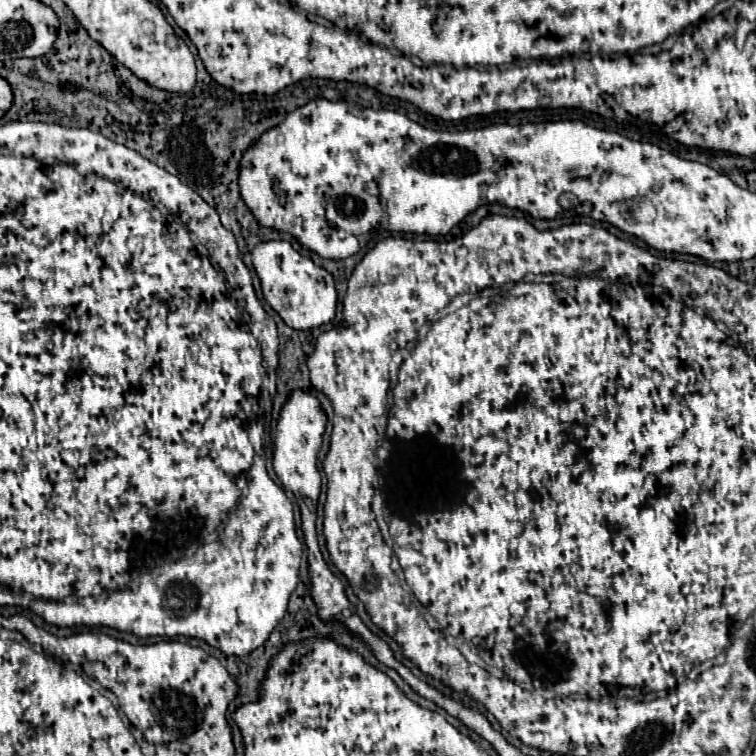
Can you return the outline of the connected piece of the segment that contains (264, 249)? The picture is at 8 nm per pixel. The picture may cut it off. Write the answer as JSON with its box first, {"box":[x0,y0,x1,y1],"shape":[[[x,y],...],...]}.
{"box":[251,242,337,330],"shape":[[[261,242],[251,252],[255,272],[261,280],[265,302],[295,330],[309,330],[329,324],[335,318],[337,290],[333,276],[311,258],[301,256],[289,242]]]}

